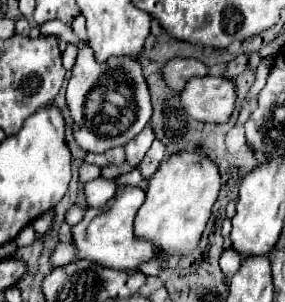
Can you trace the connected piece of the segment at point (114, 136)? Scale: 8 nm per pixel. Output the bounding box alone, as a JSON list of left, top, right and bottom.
[42,20,152,152]

